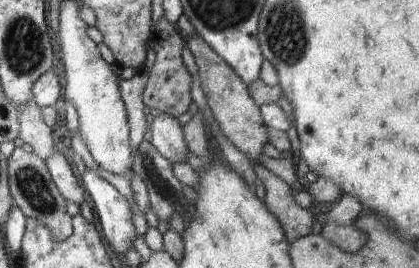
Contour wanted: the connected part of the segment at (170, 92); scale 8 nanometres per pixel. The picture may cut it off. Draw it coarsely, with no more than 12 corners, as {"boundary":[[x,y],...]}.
{"boundary":[[162,17],[150,40],[156,58],[145,106],[178,118],[192,78],[181,30]]}

